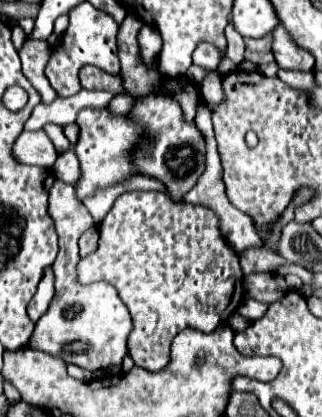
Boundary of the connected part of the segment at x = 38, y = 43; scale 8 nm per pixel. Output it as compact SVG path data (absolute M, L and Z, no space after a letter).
M26 40L23 48L19 50L21 62L23 62L23 72L31 80L31 84L37 88L41 94L41 102L53 102L57 94L53 94L53 88L49 86L43 68L51 56L52 47L44 40Z

